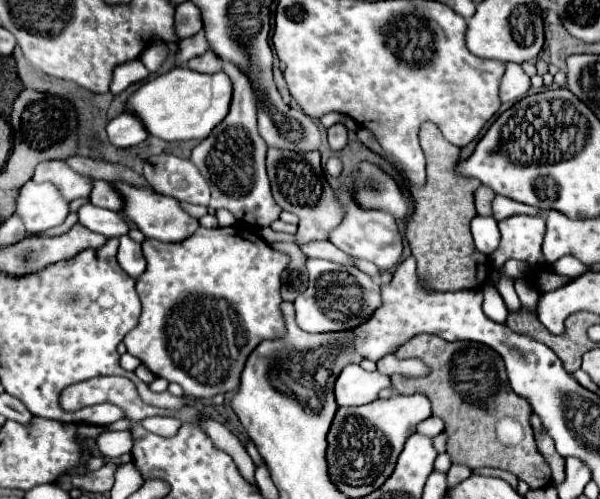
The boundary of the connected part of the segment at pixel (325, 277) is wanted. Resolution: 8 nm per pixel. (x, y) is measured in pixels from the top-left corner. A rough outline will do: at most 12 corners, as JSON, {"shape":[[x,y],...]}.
{"shape":[[307,259],[295,299],[307,333],[349,331],[381,307],[357,267]]}

